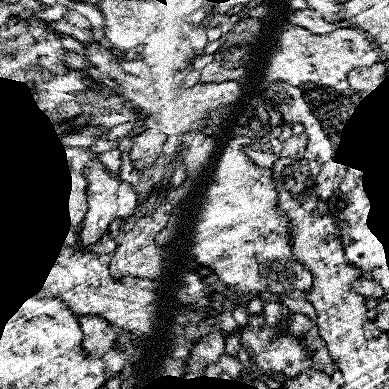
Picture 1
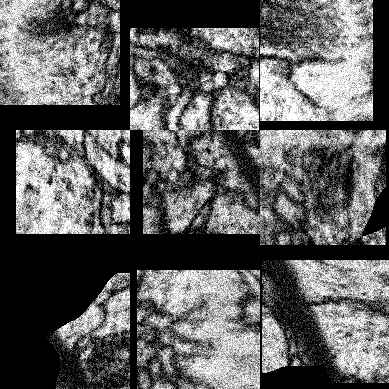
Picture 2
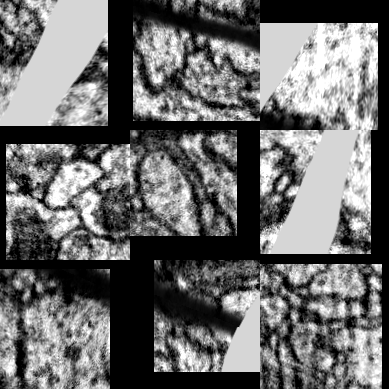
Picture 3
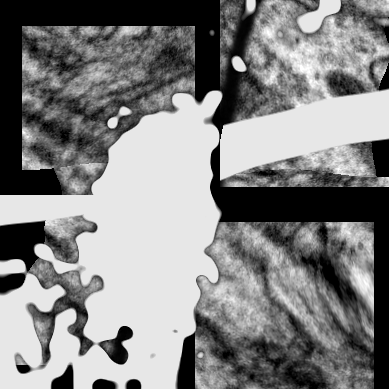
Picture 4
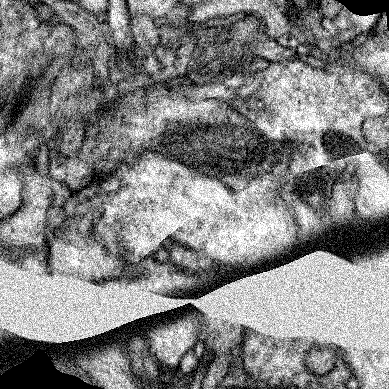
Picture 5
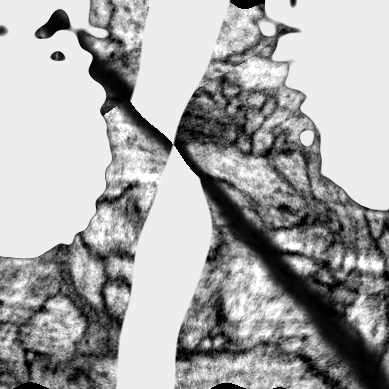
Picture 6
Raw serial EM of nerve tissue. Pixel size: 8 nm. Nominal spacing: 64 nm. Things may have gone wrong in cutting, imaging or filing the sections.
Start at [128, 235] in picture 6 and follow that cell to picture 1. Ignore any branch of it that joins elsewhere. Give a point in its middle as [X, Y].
[138, 258]

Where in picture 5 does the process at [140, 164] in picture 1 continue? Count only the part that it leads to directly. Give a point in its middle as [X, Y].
[73, 141]

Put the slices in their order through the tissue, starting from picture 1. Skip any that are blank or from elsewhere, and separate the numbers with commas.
1, 5, 4, 3, 2, 6

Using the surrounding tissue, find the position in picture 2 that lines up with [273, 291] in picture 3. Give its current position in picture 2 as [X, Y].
[142, 319]

